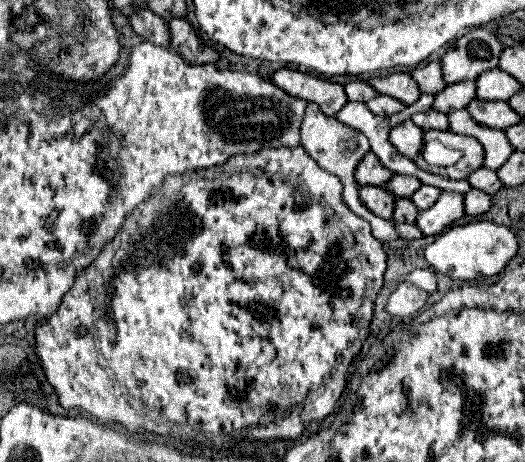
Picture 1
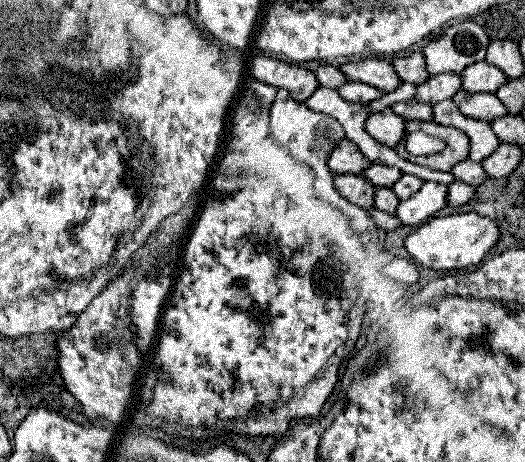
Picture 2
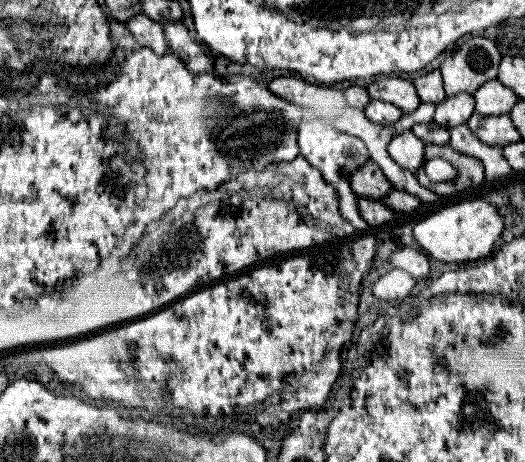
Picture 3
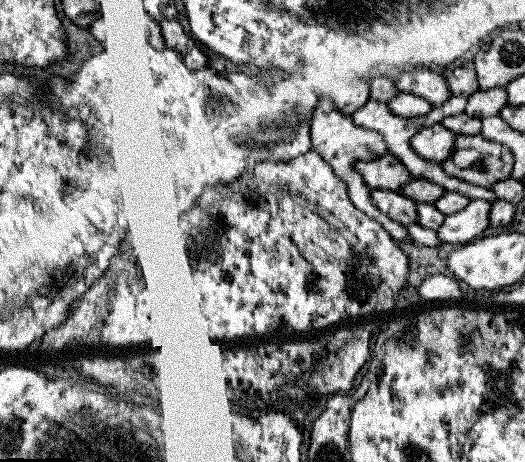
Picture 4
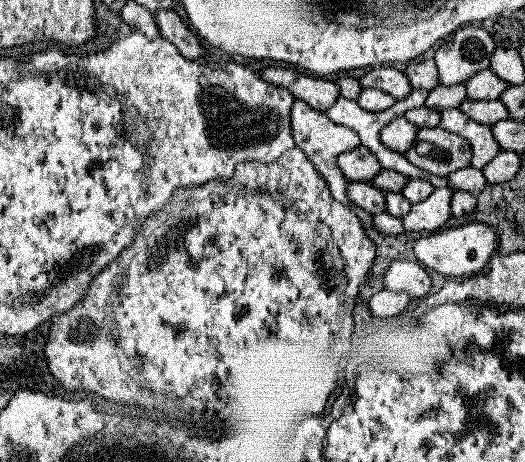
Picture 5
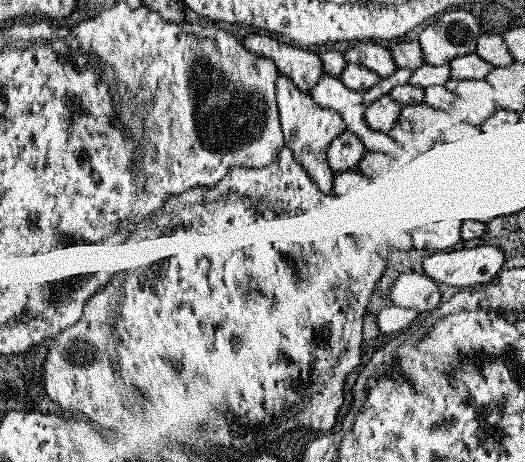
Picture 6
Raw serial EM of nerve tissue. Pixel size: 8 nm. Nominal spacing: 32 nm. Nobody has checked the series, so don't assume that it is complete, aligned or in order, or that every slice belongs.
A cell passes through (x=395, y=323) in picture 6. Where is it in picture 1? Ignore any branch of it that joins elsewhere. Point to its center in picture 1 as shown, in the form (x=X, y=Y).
(x=408, y=300)

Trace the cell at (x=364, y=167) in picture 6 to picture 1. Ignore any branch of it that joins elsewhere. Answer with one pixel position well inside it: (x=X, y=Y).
(x=402, y=186)

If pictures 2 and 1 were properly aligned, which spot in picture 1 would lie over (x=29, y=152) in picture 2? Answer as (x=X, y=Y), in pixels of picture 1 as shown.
(x=6, y=140)

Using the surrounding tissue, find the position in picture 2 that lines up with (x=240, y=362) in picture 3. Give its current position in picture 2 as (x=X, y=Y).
(x=229, y=372)

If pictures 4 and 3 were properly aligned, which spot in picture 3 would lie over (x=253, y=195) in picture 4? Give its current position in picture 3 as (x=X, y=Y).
(x=234, y=205)

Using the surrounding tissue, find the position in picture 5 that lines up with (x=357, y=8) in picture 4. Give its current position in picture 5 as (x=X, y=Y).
(x=336, y=0)

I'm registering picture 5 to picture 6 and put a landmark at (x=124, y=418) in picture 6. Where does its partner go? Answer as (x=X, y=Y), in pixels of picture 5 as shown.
(x=126, y=382)

